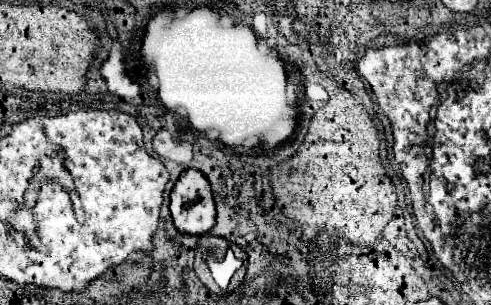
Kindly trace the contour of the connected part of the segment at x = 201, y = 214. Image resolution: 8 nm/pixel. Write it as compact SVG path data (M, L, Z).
M184 170L170 194L174 226L182 234L202 236L214 226L216 208L208 180L198 170Z

